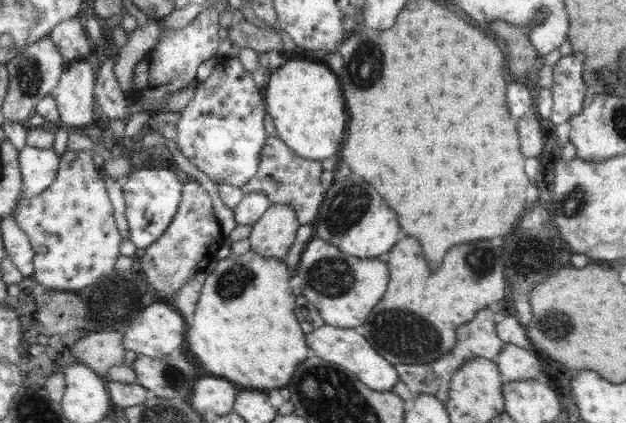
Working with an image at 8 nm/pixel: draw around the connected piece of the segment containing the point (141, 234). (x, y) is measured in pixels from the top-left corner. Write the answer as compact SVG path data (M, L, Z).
M135 169L122 183L129 239L137 248L145 249L153 242L157 242L171 225L181 203L183 184L173 172L160 169Z

